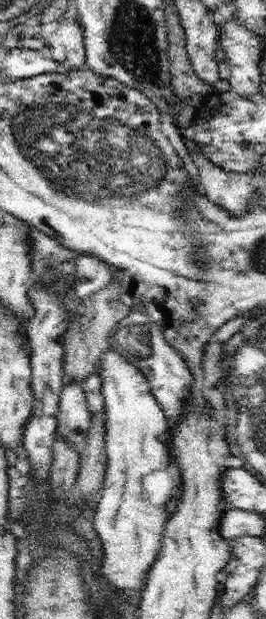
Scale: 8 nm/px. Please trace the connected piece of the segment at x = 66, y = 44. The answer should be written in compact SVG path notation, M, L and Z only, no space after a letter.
M58 19L59 28L57 28L49 38L48 52L50 58L55 62L61 62L67 70L79 70L86 68L86 52L83 42L83 27L80 22L70 22L67 19Z

